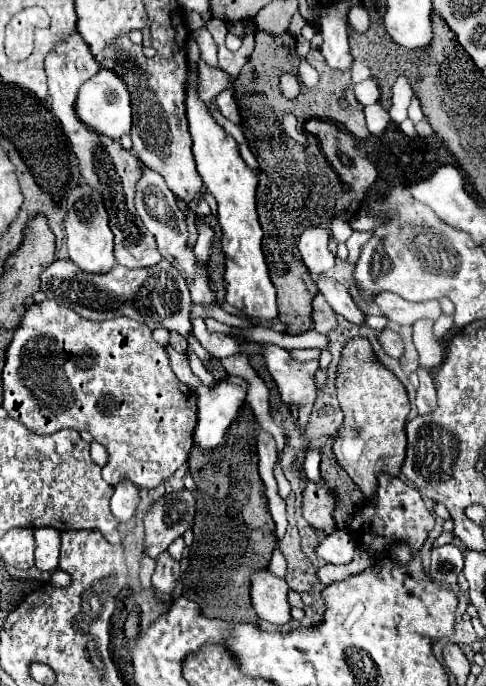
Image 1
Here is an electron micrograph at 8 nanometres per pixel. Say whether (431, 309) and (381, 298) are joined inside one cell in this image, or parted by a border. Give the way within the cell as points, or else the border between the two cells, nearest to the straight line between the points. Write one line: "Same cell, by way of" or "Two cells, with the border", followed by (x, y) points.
Same cell, by way of (406, 306)

